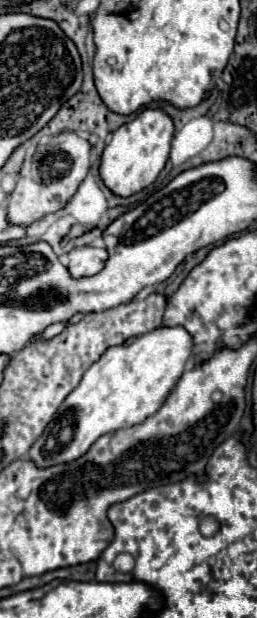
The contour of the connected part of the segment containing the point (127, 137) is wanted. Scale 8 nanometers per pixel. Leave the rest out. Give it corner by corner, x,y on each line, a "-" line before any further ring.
153,108
143,110
135,120
115,130
111,142
105,146
101,166
99,166
99,176
103,184
121,198
129,198
141,192
143,188
151,186
161,174
161,170
165,168
165,162
169,158
171,140
173,140
171,118
161,110
153,110

